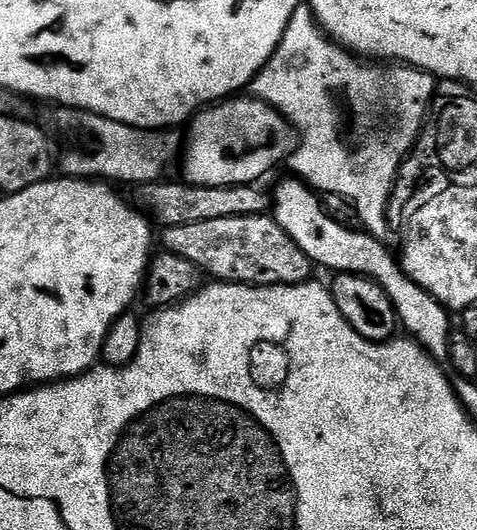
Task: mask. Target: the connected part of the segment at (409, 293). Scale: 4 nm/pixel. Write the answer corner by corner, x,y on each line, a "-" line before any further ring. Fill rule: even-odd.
289,178
272,191
272,218
282,226
284,233
288,233
288,237
292,237
292,241
296,241
296,245
300,245
300,249
304,249
311,264
318,266
319,263
320,266
327,267
330,273
366,275
376,281
380,289
388,293
401,330
419,343
433,359
449,360
451,312
440,301
436,301
436,297
429,295
420,285
416,285
416,281
406,276
395,252
393,255
376,236
365,235
365,230
362,229
349,231
336,225
336,221
332,221
332,217
328,217
328,213
322,208
318,195
303,180

